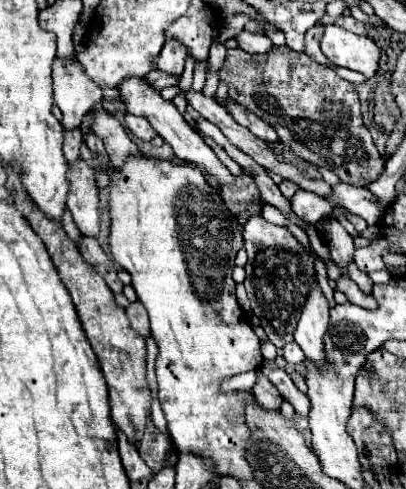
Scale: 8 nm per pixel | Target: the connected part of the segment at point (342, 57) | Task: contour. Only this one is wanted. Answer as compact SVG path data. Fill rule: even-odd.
M325 25L321 51L333 65L363 73L367 79L379 71L381 51L375 41L371 37L345 31L337 25Z

